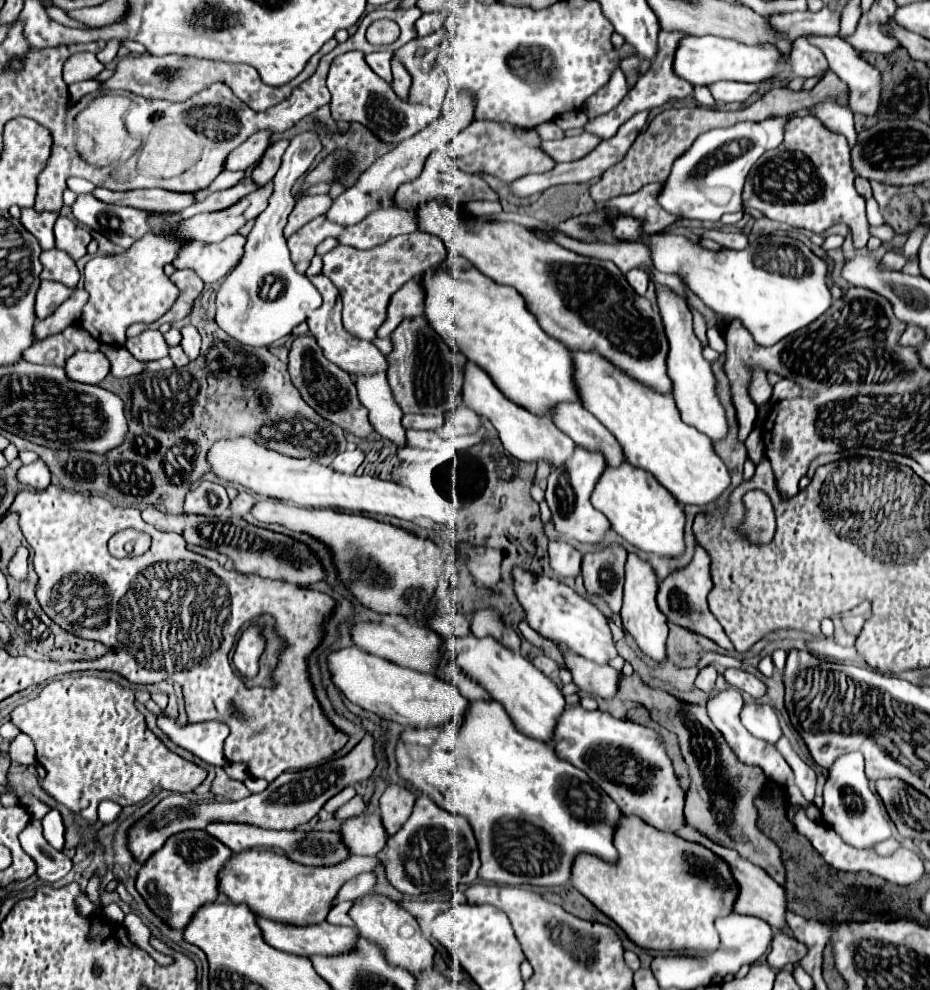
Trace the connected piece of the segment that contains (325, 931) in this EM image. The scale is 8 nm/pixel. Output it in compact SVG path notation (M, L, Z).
M261 916L257 918L257 926L263 930L263 938L269 946L289 952L289 954L297 954L297 956L313 956L313 954L323 954L323 956L333 956L333 954L343 954L355 948L355 940L357 938L357 930L355 928L347 928L347 926L333 926L329 922L319 922L315 926L281 926L281 922L273 922Z

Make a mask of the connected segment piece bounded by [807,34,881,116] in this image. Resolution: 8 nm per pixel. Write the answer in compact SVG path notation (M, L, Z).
M807 34L807 38L813 42L813 46L821 48L821 52L825 54L829 68L849 86L849 108L853 112L859 114L875 114L879 108L879 100L881 100L881 74L877 68L873 68L871 64L867 64L865 60L861 60L861 56L853 50L851 44L843 42L839 36L813 36Z

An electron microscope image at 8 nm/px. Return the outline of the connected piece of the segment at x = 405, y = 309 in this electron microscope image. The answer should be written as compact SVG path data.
M407 282L401 290L397 290L389 302L387 308L387 320L379 328L377 336L379 338L389 338L391 332L401 324L405 318L415 318L423 310L423 294L421 288L417 286L419 282Z

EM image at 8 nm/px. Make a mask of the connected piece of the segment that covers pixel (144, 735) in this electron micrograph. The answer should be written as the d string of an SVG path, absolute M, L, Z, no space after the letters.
M72 673L61 680L49 682L45 692L17 706L10 714L11 722L33 740L37 762L47 770L43 790L57 802L63 802L67 808L71 808L91 826L97 822L97 804L101 800L113 800L121 806L131 806L145 800L153 786L161 786L177 794L187 794L203 782L203 768L193 762L185 762L185 758L171 752L147 728L143 714L137 712L134 703L135 693L131 688L123 688L111 680L87 674L79 677L79 673Z

